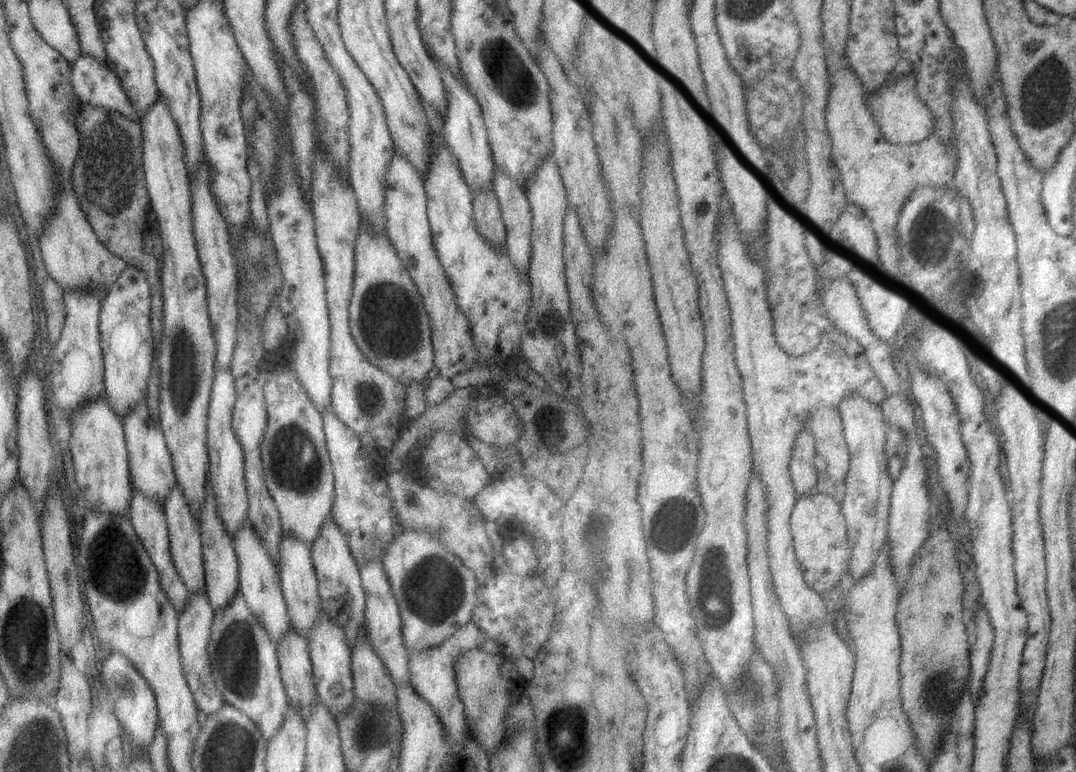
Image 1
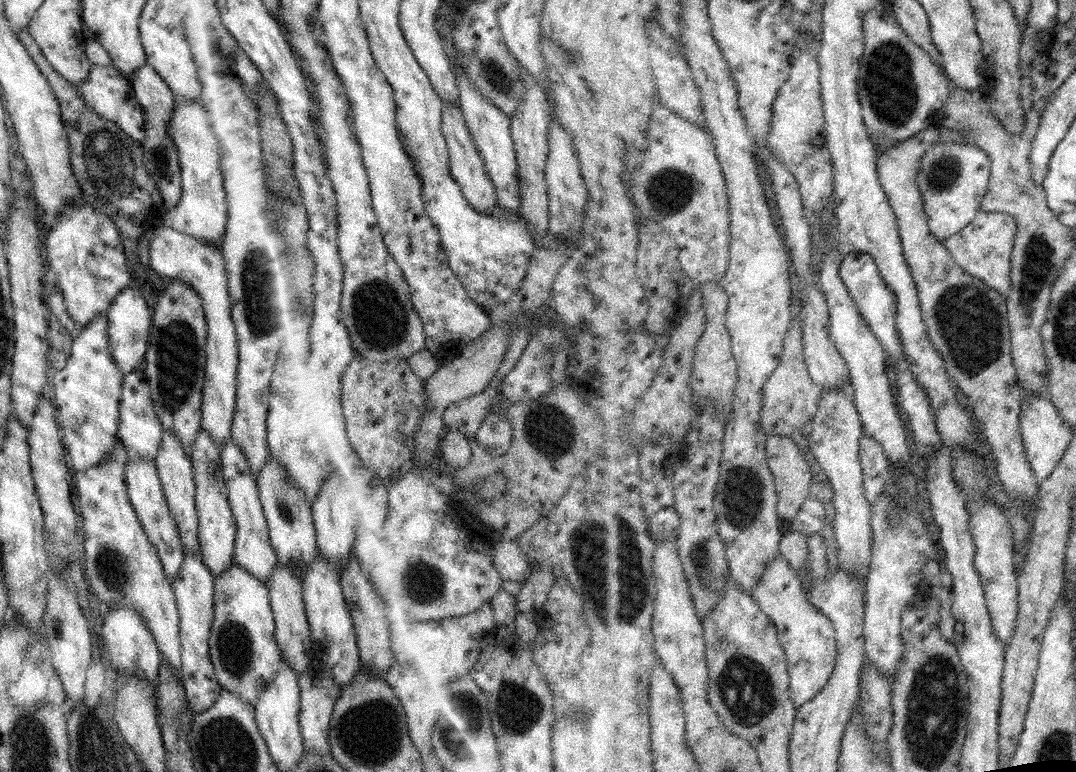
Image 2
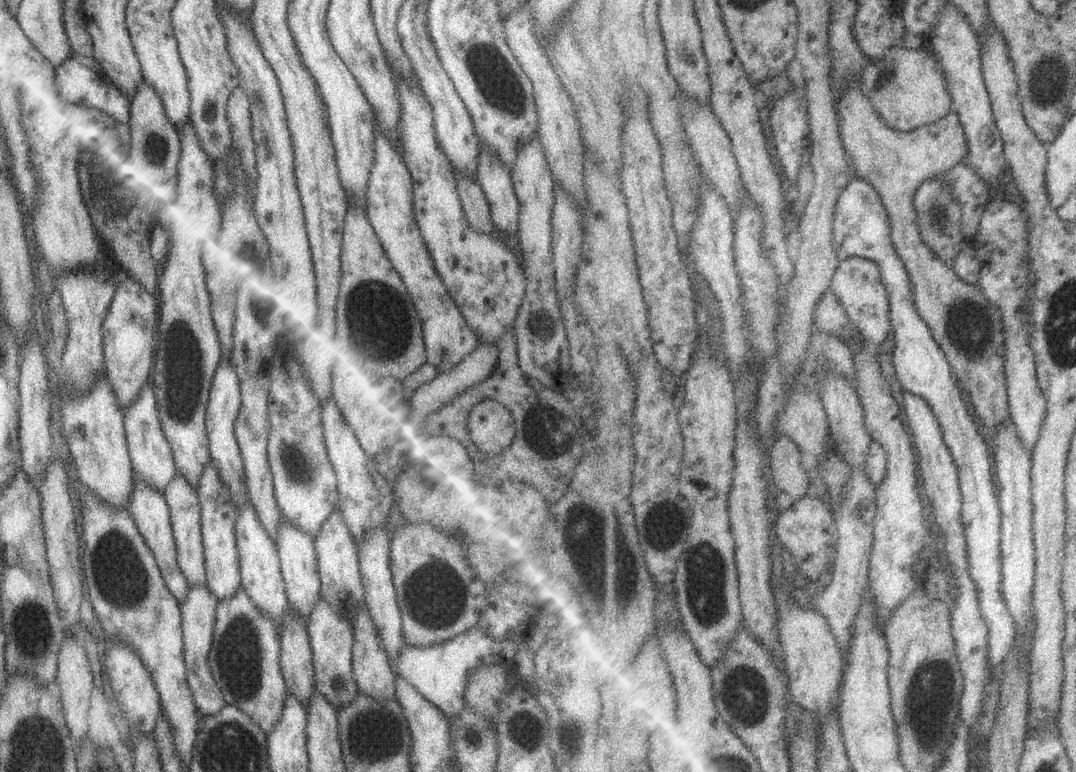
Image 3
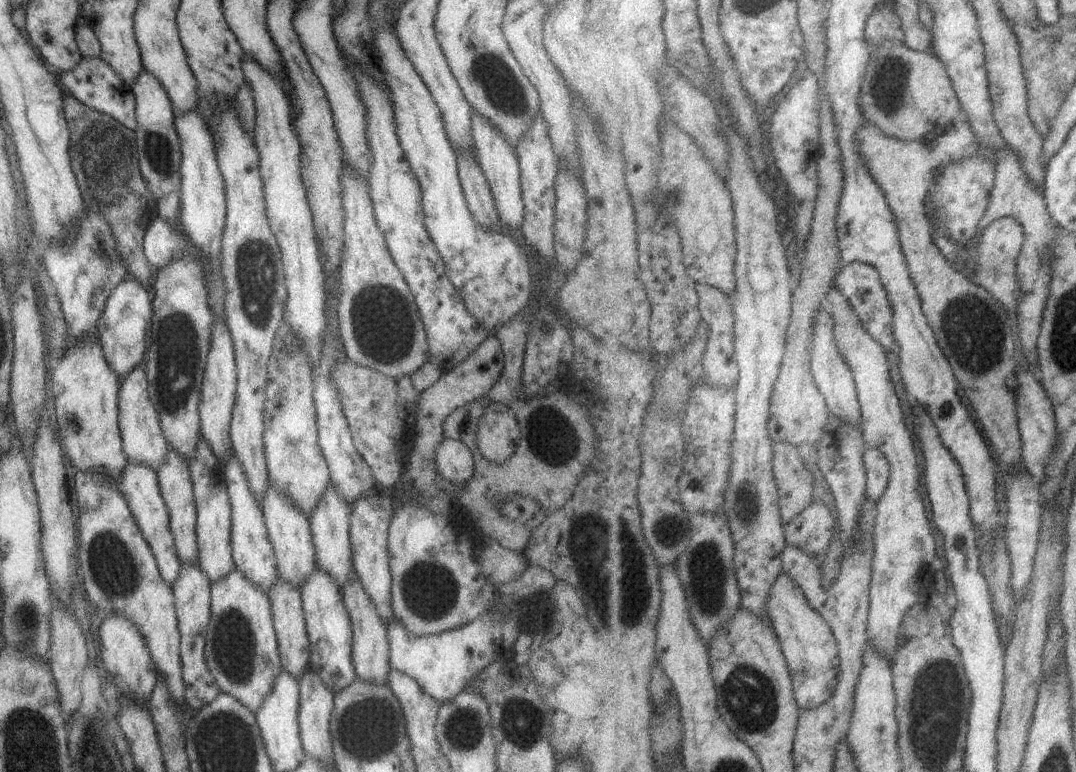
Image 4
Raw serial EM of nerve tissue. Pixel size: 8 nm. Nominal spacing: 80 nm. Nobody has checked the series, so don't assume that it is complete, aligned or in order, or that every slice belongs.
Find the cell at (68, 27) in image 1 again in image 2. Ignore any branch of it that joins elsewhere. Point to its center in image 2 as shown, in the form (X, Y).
(57, 28)

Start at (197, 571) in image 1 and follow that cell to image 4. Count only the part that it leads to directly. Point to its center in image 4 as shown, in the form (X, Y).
(174, 479)

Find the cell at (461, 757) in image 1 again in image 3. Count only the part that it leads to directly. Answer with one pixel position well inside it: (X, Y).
(439, 674)

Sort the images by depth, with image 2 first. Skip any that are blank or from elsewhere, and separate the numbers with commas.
2, 4, 3, 1

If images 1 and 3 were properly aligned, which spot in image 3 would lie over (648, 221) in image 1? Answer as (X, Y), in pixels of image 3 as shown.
(637, 223)

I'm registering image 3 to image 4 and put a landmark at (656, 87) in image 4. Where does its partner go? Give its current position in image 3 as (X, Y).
(651, 82)

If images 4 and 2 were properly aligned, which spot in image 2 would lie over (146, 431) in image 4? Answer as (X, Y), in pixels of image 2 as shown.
(149, 438)

